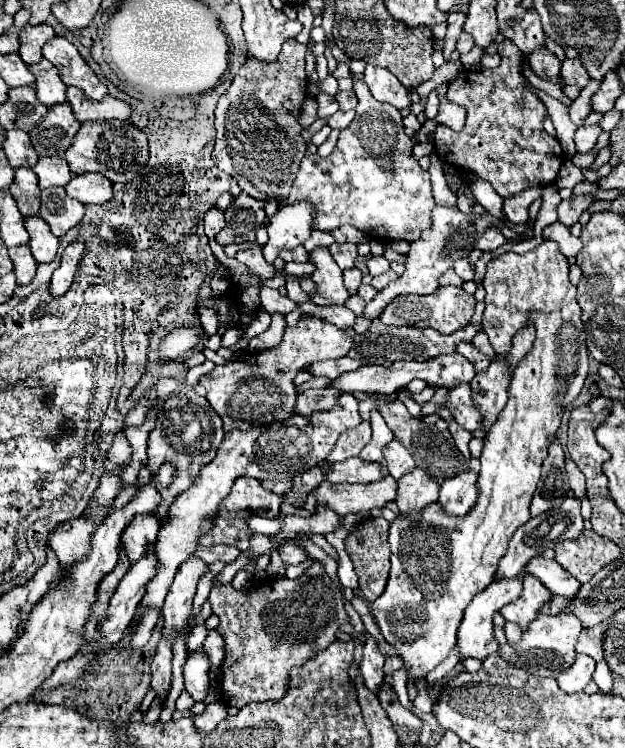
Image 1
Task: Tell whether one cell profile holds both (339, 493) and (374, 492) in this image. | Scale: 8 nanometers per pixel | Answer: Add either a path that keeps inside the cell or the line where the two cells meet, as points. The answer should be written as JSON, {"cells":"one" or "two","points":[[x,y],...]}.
{"cells":"one","points":[[364,495]]}

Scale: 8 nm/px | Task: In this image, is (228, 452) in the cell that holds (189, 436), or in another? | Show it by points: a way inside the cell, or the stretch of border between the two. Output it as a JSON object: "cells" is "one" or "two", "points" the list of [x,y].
{"cells":"two","points":[[183,493],[194,485],[201,469],[216,457],[216,452],[224,441],[225,432]]}

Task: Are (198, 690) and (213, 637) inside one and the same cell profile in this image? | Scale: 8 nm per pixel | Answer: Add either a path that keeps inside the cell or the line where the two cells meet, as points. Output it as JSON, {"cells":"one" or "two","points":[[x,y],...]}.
{"cells":"two","points":[[202,649],[203,653],[207,655],[209,665],[212,668]]}

